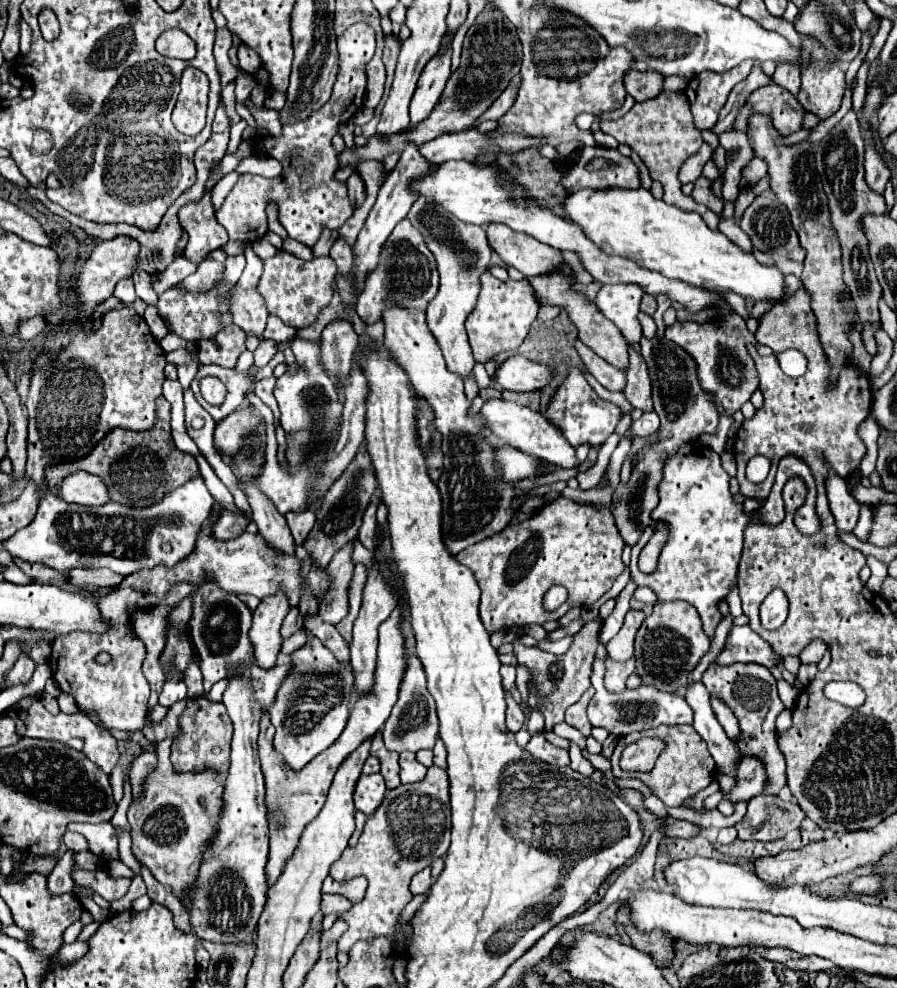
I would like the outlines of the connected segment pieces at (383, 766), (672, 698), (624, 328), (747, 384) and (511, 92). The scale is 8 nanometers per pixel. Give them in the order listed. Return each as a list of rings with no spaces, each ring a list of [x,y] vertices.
[[[376,732],[372,736],[372,748],[370,754],[376,756],[380,760],[380,774],[386,780],[388,790],[394,790],[400,786],[400,768],[398,768],[398,754],[386,750],[384,742],[382,742],[382,732]]]
[[[600,642],[598,652],[596,652],[596,664],[593,661],[593,672],[591,676],[591,685],[595,689],[594,698],[588,704],[588,720],[592,726],[600,726],[606,728],[610,734],[614,736],[626,736],[630,732],[640,732],[646,728],[656,728],[658,724],[666,724],[666,726],[674,726],[674,724],[692,724],[692,710],[686,704],[686,700],[678,694],[670,694],[670,692],[662,692],[658,688],[650,688],[646,684],[634,688],[634,690],[624,690],[620,694],[608,692],[606,690],[602,674],[604,674],[604,658],[608,656],[606,646]]]
[[[608,284],[602,286],[598,296],[594,298],[596,308],[618,326],[618,330],[630,344],[638,344],[642,338],[642,328],[638,322],[638,308],[642,296],[644,292],[640,290],[640,286]]]
[[[738,314],[704,324],[676,322],[674,326],[666,328],[666,338],[682,346],[682,350],[694,358],[702,390],[710,396],[710,400],[714,400],[720,414],[732,416],[758,390],[758,372],[746,350],[746,344],[754,344],[754,334],[748,332],[746,322]]]
[[[516,76],[508,88],[494,100],[494,104],[476,120],[476,124],[472,124],[472,128],[478,128],[484,120],[500,120],[502,114],[506,114],[510,110],[510,106],[514,104],[516,96],[518,96],[518,88],[520,88],[520,76]]]

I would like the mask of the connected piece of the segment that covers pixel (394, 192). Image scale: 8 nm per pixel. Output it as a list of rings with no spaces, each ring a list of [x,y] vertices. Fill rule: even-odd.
[[[406,144],[406,148],[402,150],[402,158],[396,164],[396,168],[388,174],[386,182],[382,184],[378,198],[370,210],[370,216],[364,224],[364,228],[358,234],[356,244],[352,246],[352,254],[354,254],[354,266],[352,266],[352,282],[354,282],[354,294],[358,296],[364,288],[366,276],[370,272],[374,272],[374,268],[378,268],[378,260],[380,260],[380,250],[384,246],[384,242],[388,240],[390,232],[394,230],[394,226],[406,218],[410,204],[414,204],[414,200],[418,198],[418,192],[410,192],[410,180],[418,180],[418,176],[426,176],[426,168],[430,168],[430,162],[418,152],[416,144]]]

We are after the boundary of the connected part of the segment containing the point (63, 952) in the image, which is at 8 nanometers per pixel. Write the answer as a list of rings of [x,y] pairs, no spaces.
[[[74,942],[74,944],[64,944],[58,952],[56,964],[70,964],[78,958],[82,958],[88,952],[88,942]]]

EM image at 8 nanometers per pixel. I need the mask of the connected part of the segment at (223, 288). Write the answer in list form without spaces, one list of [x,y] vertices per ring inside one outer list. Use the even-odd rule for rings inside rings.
[[[244,254],[228,256],[228,258],[226,258],[224,280],[222,280],[222,284],[218,286],[218,296],[220,296],[222,300],[224,300],[224,298],[230,294],[230,290],[236,286],[238,278],[240,278],[240,274],[242,274],[242,270],[244,270],[244,266],[246,266],[246,258],[244,258]]]

